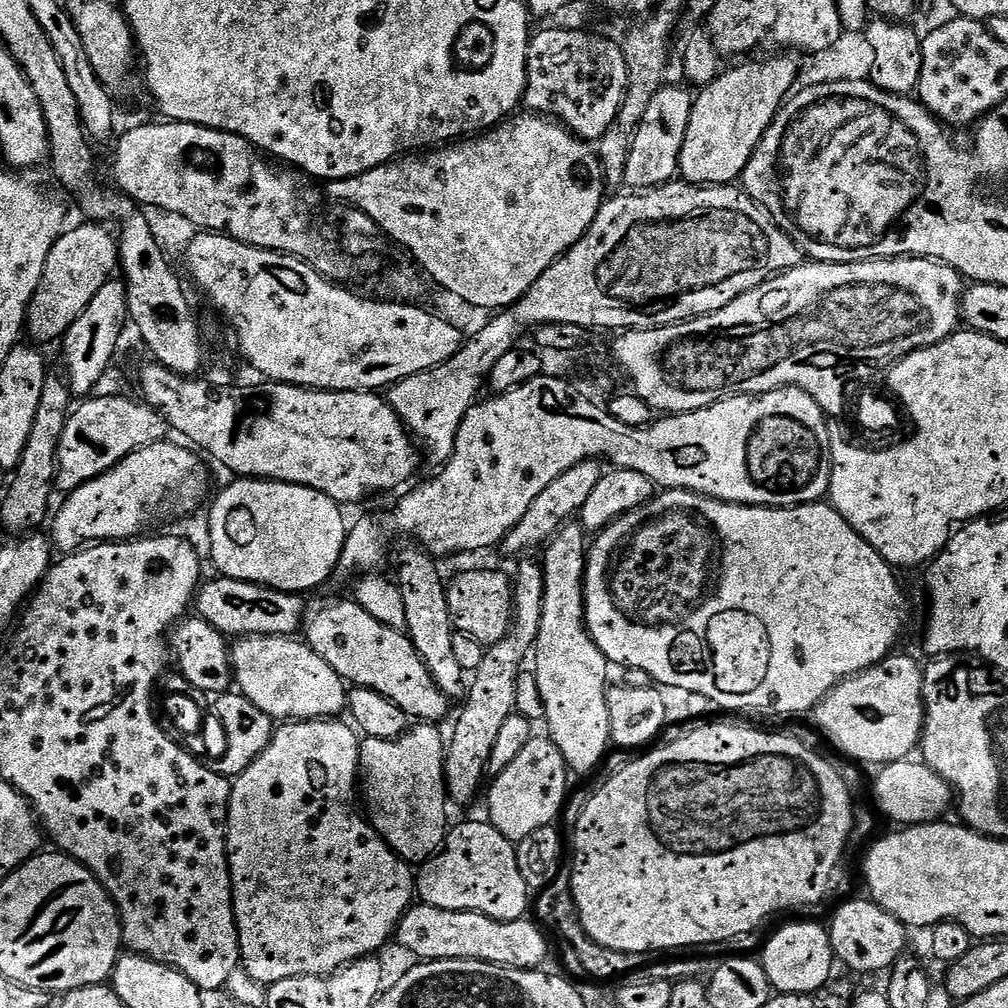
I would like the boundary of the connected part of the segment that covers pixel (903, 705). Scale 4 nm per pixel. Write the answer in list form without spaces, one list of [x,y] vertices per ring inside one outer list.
[[[889,654],[886,659],[879,660],[874,666],[870,666],[866,670],[859,672],[857,676],[847,676],[841,684],[835,684],[814,709],[817,726],[828,735],[829,742],[832,743],[838,751],[845,752],[852,760],[861,760],[864,764],[883,766],[885,764],[893,764],[896,760],[907,760],[917,751],[920,735],[924,733],[924,670],[921,661],[916,661],[914,657],[896,655],[897,654]]]

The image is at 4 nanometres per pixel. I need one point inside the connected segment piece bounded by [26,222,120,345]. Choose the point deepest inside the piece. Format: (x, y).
(82, 259)

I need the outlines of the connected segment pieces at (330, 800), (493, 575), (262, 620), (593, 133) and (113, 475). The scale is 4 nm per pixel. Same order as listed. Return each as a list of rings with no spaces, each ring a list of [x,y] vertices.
[[[329,718],[327,720],[294,720],[284,722],[273,731],[270,742],[266,746],[266,750],[262,750],[262,754],[258,754],[258,758],[254,758],[254,762],[250,762],[250,766],[246,766],[246,770],[241,776],[235,777],[231,781],[232,797],[228,803],[228,868],[232,871],[232,909],[236,915],[236,929],[238,930],[238,942],[240,943],[240,962],[243,971],[250,974],[250,978],[254,978],[262,985],[271,986],[274,982],[282,982],[282,978],[294,978],[295,976],[328,976],[331,972],[336,972],[339,968],[345,968],[347,964],[353,964],[355,960],[360,960],[364,956],[371,956],[379,953],[379,948],[383,946],[387,940],[393,939],[396,925],[400,923],[400,919],[404,917],[405,912],[412,907],[414,903],[414,872],[411,872],[409,861],[401,860],[385,842],[382,837],[376,833],[376,829],[366,819],[365,813],[358,807],[358,769],[360,767],[360,741],[357,729],[351,723],[345,722],[340,718]]]
[[[460,572],[446,584],[450,618],[456,631],[491,646],[508,635],[514,616],[514,584],[500,572]]]
[[[220,576],[201,583],[194,597],[194,612],[228,638],[246,636],[292,636],[301,631],[306,620],[305,597],[294,592],[267,588],[245,580]]]
[[[544,28],[528,42],[526,86],[523,107],[529,113],[549,117],[562,124],[574,137],[587,142],[598,142],[610,130],[614,118],[624,101],[628,75],[624,49],[619,43],[595,36],[592,32],[579,32],[576,28]]]
[[[161,442],[151,444],[118,462],[98,478],[78,486],[63,497],[64,505],[51,517],[50,540],[61,553],[77,551],[93,542],[130,540],[141,535],[152,508],[173,504],[180,512],[192,512],[208,492],[208,472],[191,447]]]

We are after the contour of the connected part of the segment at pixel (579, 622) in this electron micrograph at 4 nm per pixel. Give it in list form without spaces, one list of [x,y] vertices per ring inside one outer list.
[[[566,523],[543,551],[542,620],[532,652],[532,671],[542,695],[547,735],[575,775],[590,773],[601,762],[612,739],[607,691],[610,661],[598,650],[585,622],[586,535],[581,523]]]

